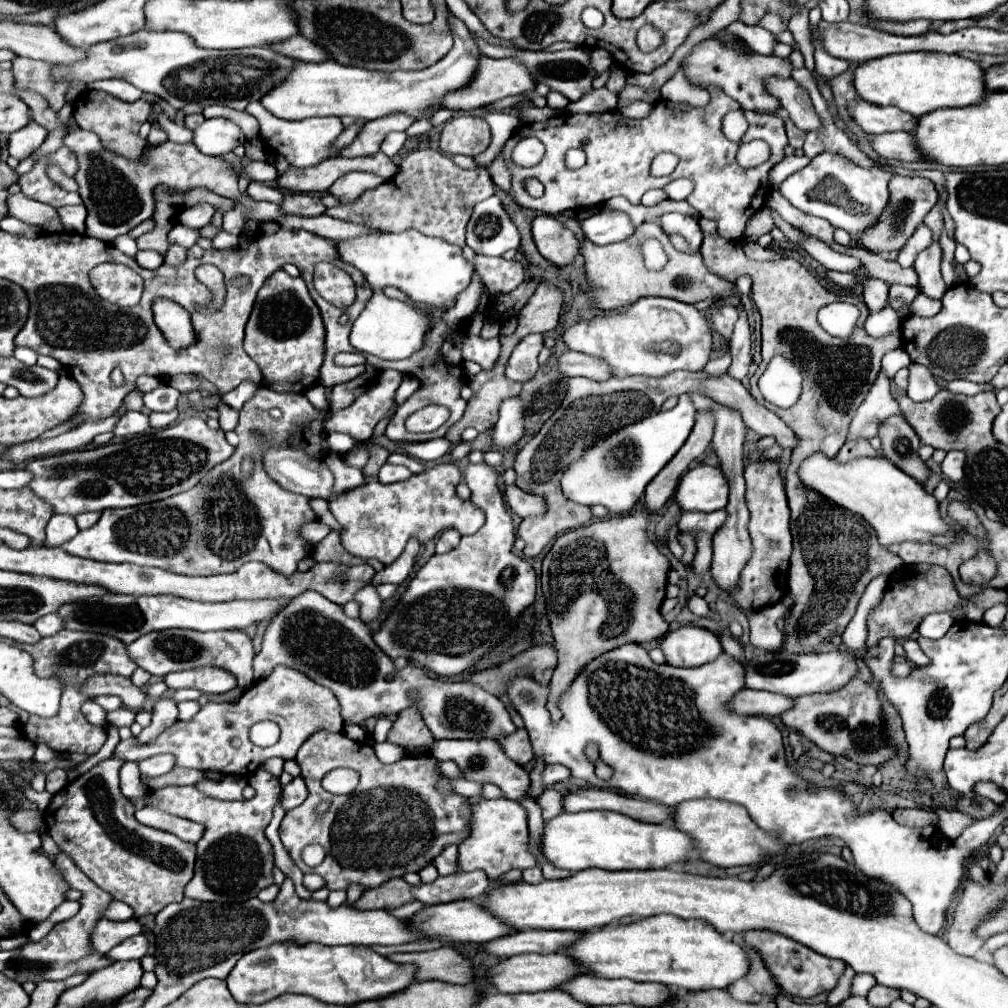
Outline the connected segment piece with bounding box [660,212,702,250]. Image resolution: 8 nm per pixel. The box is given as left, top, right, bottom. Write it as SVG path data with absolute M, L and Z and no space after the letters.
M676 212L664 214L660 220L662 220L662 228L664 228L666 234L672 234L672 232L682 234L694 250L700 248L700 244L702 244L702 230L698 226L698 220L694 220L690 216L684 216L684 214L676 214Z

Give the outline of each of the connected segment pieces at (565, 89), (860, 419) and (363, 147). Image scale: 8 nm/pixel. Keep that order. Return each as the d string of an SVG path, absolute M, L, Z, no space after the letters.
M472 34L476 40L476 46L480 48L483 55L490 58L514 58L526 64L526 68L530 68L534 80L538 80L538 84L546 84L550 86L550 90L564 94L568 100L578 100L582 94L592 90L592 78L594 72L590 68L590 52L586 48L572 48L572 50L562 50L562 52L530 52L530 50L508 50L508 48L500 48L496 44L490 44L488 40L484 40L478 34Z
M880 372L876 382L870 388L866 400L862 402L862 408L858 408L858 412L850 424L848 440L878 436L878 426L882 424L882 420L886 420L890 416L902 416L902 410L898 408L898 402L890 394L890 382Z
M394 114L394 116L384 116L378 120L370 120L364 124L362 132L358 134L358 138L346 146L340 156L344 158L356 158L356 156L370 156L376 154L382 140L396 130L408 130L408 126L414 124L414 116L402 116L402 114Z

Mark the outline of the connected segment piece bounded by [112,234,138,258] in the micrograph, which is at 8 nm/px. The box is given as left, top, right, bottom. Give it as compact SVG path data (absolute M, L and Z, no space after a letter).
M120 236L120 238L116 238L114 242L112 242L114 246L118 246L122 252L126 252L126 256L136 256L136 252L138 252L138 248L136 248L136 240L134 238L130 238L130 236Z

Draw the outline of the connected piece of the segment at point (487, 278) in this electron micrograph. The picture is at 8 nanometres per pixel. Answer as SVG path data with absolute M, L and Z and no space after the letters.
M476 256L476 270L494 296L512 292L524 280L524 266L514 260Z

